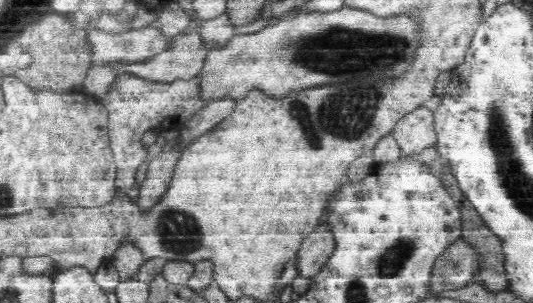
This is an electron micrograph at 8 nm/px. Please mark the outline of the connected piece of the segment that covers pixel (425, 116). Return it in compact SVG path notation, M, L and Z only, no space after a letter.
M424 107L406 115L392 131L403 157L423 153L424 149L432 148L435 143L434 116L432 111Z

